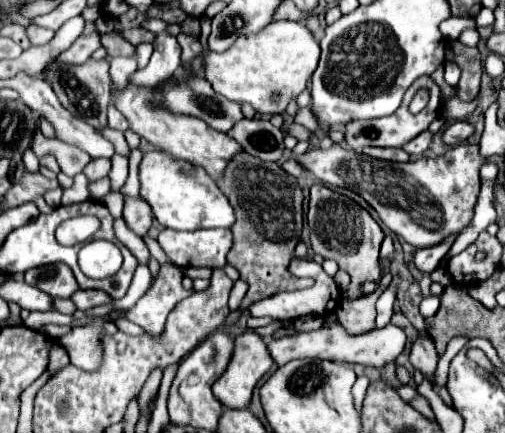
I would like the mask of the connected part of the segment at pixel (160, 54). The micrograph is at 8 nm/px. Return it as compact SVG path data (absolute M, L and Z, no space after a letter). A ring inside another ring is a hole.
M146 19L141 25L144 29L154 33L156 39L153 42L154 51L150 63L144 69L138 69L132 73L130 81L136 85L156 85L168 77L174 75L174 71L180 67L180 45L174 35L168 33L168 23L161 19Z

